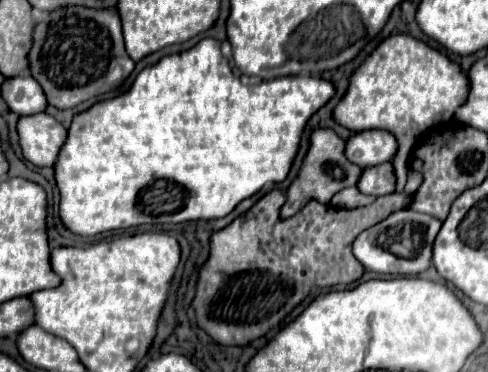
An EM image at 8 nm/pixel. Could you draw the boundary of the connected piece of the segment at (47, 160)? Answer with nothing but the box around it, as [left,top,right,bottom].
[18,114,68,168]

